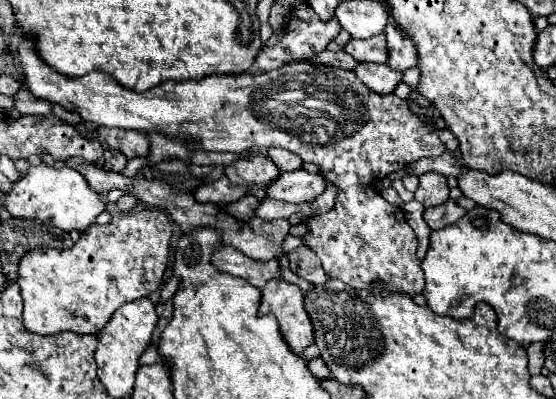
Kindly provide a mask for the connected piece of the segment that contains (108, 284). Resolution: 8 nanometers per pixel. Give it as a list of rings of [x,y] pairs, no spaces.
[[[144,209],[114,219],[108,225],[94,225],[70,249],[52,249],[52,247],[30,249],[20,259],[16,279],[24,299],[24,313],[22,313],[24,327],[38,335],[50,335],[60,331],[98,335],[120,305],[138,297],[148,297],[160,287],[170,259],[170,239],[172,239],[170,217],[160,209]]]

